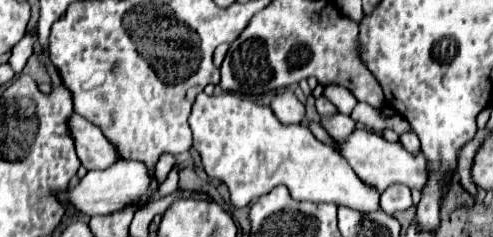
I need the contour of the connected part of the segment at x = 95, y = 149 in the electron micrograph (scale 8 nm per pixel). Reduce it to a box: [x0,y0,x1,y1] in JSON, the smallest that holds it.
[67,114,117,170]

